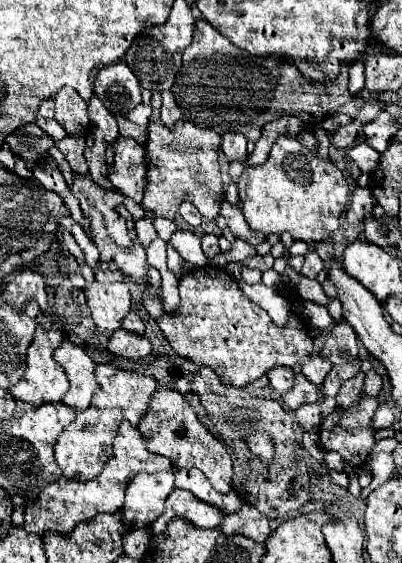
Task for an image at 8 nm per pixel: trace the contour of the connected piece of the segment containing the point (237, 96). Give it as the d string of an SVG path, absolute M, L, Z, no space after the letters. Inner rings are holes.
M204 18L196 20L194 28L194 40L184 50L182 68L176 76L176 82L172 86L172 92L178 100L178 106L184 112L184 120L190 120L192 124L198 124L198 128L214 128L214 132L242 132L250 142L256 142L260 138L260 128L268 120L276 120L278 116L292 114L302 118L304 124L320 124L326 116L336 112L342 104L352 100L352 94L348 90L348 66L342 64L340 74L330 82L312 82L306 80L304 74L288 62L286 56L254 56L238 46L234 46L226 36L222 36L210 22Z

